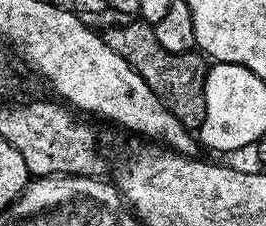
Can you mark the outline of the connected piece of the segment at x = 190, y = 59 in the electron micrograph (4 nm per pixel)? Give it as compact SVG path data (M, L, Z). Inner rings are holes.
M140 19L134 20L132 24L108 28L102 33L102 38L106 44L113 46L113 50L117 50L117 54L121 54L121 58L125 58L125 62L129 62L129 66L133 66L133 70L137 70L137 74L141 74L141 78L145 78L145 82L149 82L149 90L153 90L163 105L173 110L177 118L181 118L185 127L198 130L201 122L205 122L203 78L209 67L208 61L198 51L173 54L165 50L165 46L157 42L154 27L144 24Z

